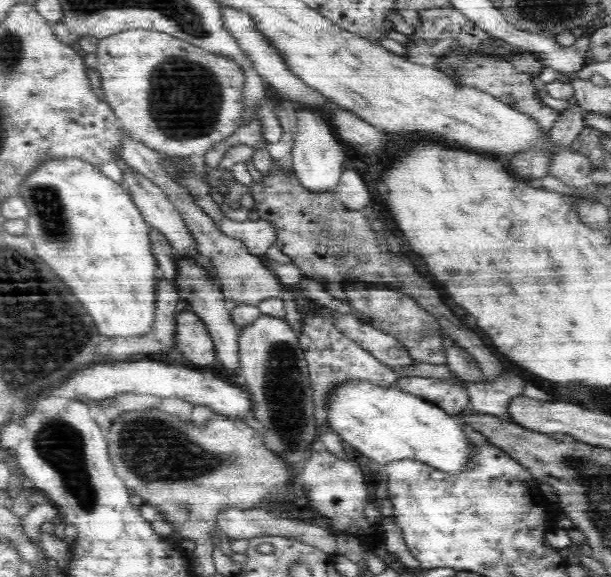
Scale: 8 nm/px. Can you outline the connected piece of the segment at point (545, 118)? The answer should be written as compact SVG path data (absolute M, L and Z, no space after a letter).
M451 44L435 58L433 65L451 78L457 78L459 83L476 86L492 94L513 110L527 115L532 121L535 121L539 133L547 134L560 117L561 112L543 103L543 99L540 98L533 85L533 78L541 78L543 70L547 66L544 63L544 56L540 56L532 50L525 50L522 46L516 46L515 50L511 52L511 58L505 58L504 55L498 55L495 52L485 53L479 49L467 48L462 44L459 46L456 44L452 46Z

